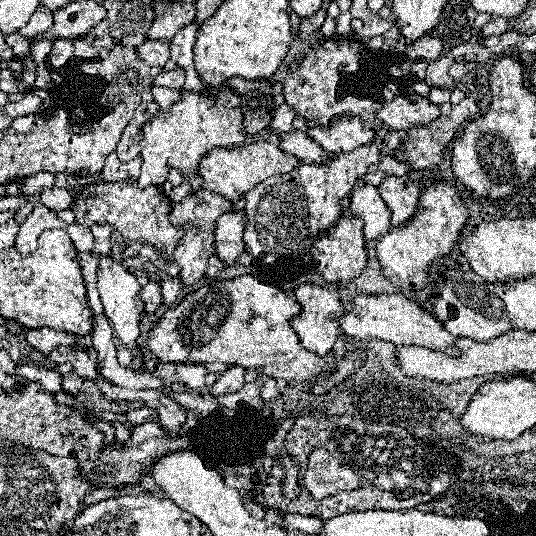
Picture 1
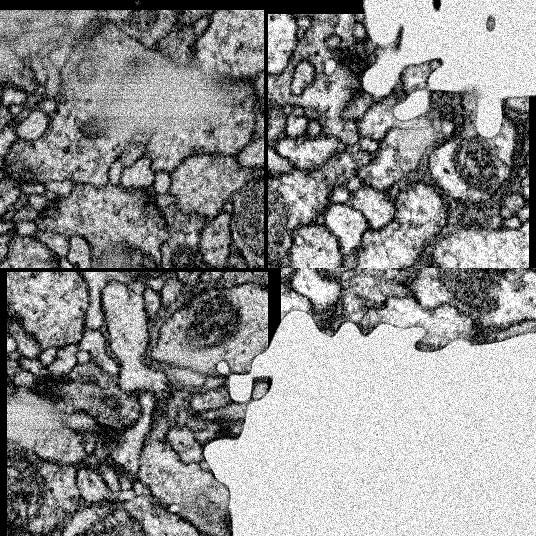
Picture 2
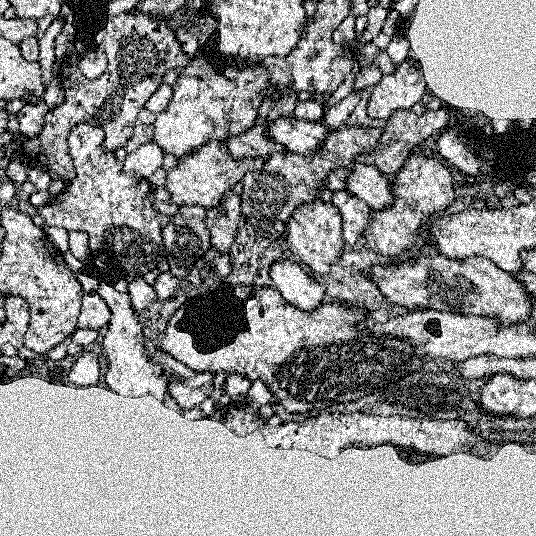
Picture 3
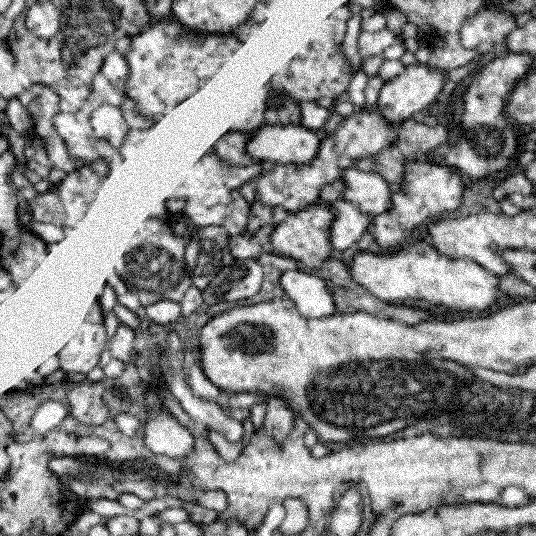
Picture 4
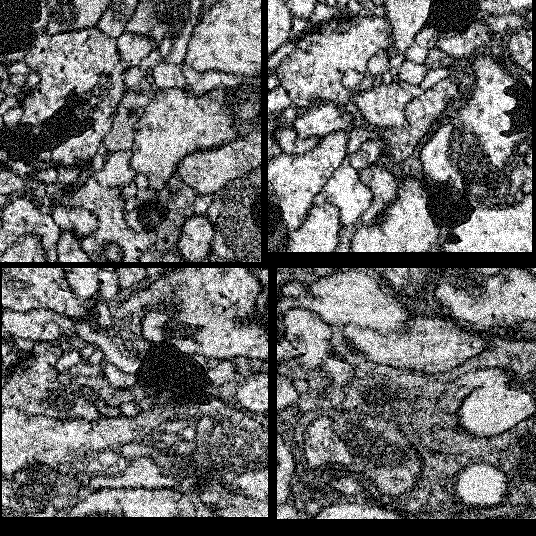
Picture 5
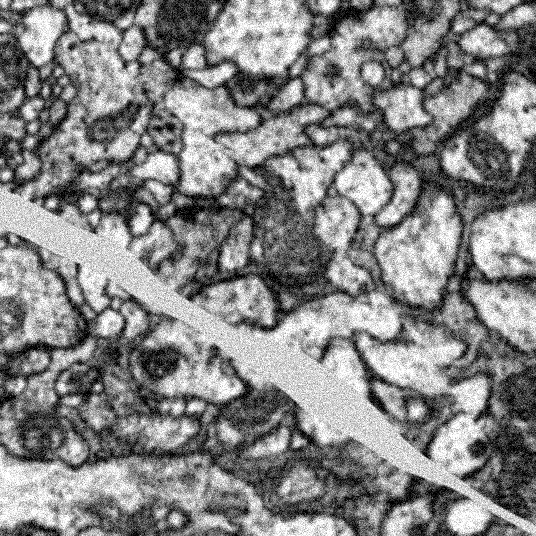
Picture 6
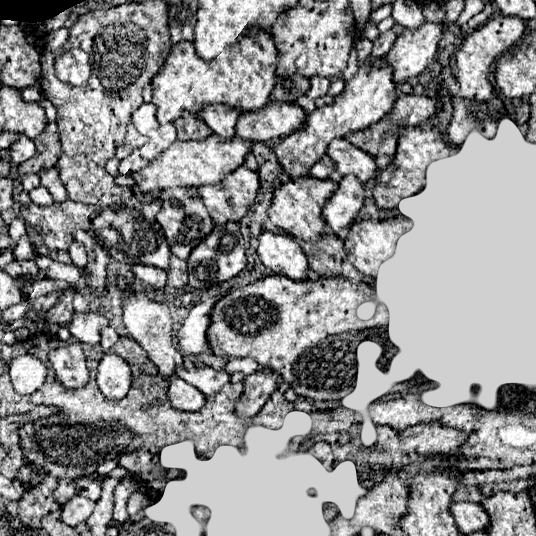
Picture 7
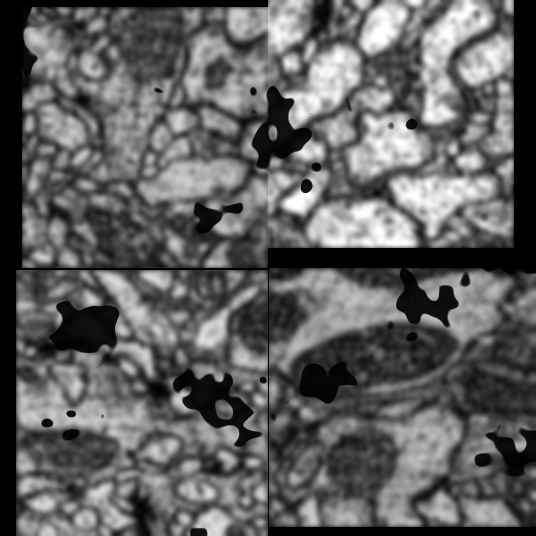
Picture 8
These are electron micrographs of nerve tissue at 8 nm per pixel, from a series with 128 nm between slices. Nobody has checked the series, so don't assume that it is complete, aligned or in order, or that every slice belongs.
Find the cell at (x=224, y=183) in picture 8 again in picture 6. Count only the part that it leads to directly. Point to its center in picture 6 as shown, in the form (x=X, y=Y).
(x=248, y=149)

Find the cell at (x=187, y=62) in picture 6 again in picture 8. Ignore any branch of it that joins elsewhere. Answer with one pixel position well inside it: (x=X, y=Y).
(x=180, y=121)

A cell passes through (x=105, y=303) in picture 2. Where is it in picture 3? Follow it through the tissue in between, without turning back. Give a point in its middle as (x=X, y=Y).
(x=141, y=385)

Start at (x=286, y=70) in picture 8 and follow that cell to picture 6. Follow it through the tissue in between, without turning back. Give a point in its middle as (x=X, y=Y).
(x=291, y=96)

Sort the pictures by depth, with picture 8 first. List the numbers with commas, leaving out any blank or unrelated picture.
8, 7, 4, 3, 2, 1, 5, 6

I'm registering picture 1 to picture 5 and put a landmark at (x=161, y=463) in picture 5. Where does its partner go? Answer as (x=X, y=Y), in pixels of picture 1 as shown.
(x=159, y=476)

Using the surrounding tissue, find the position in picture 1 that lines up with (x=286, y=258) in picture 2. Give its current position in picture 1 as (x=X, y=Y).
(x=305, y=241)

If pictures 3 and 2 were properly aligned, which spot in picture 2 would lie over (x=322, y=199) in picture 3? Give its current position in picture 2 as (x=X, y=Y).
(x=315, y=213)

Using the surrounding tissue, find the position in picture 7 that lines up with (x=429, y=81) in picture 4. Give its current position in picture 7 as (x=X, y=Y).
(x=425, y=54)

